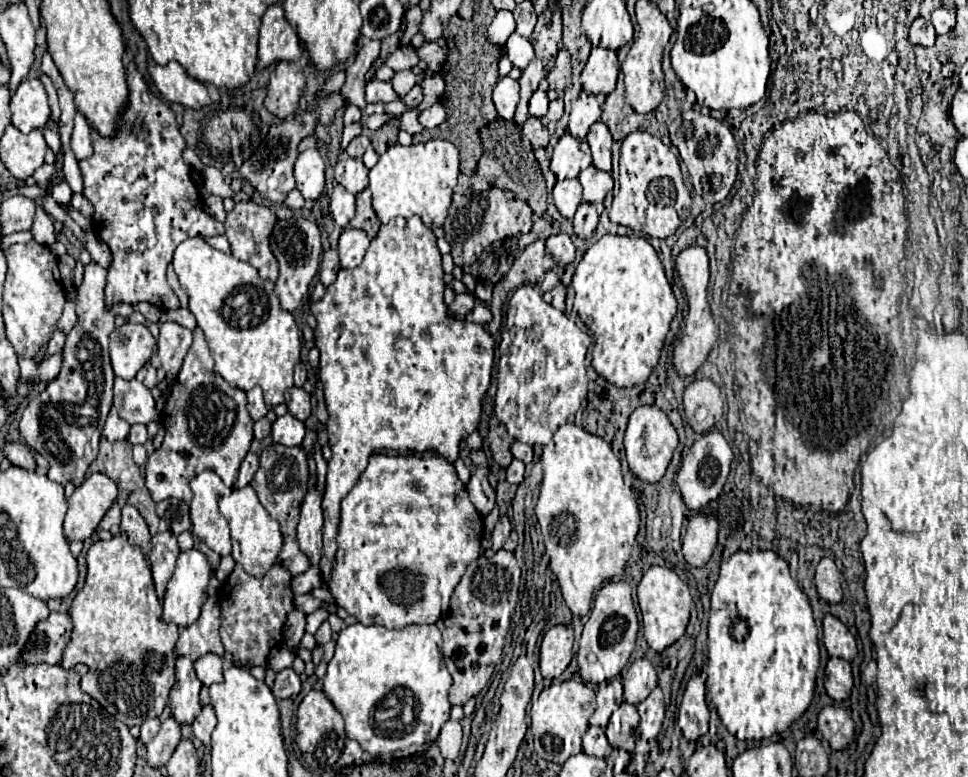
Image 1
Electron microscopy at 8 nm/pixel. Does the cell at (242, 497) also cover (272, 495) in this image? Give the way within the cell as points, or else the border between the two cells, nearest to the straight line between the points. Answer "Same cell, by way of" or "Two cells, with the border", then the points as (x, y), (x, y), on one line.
Two cells, with the border (250, 485), (257, 492), (265, 510), (281, 525), (284, 546), (276, 563)

